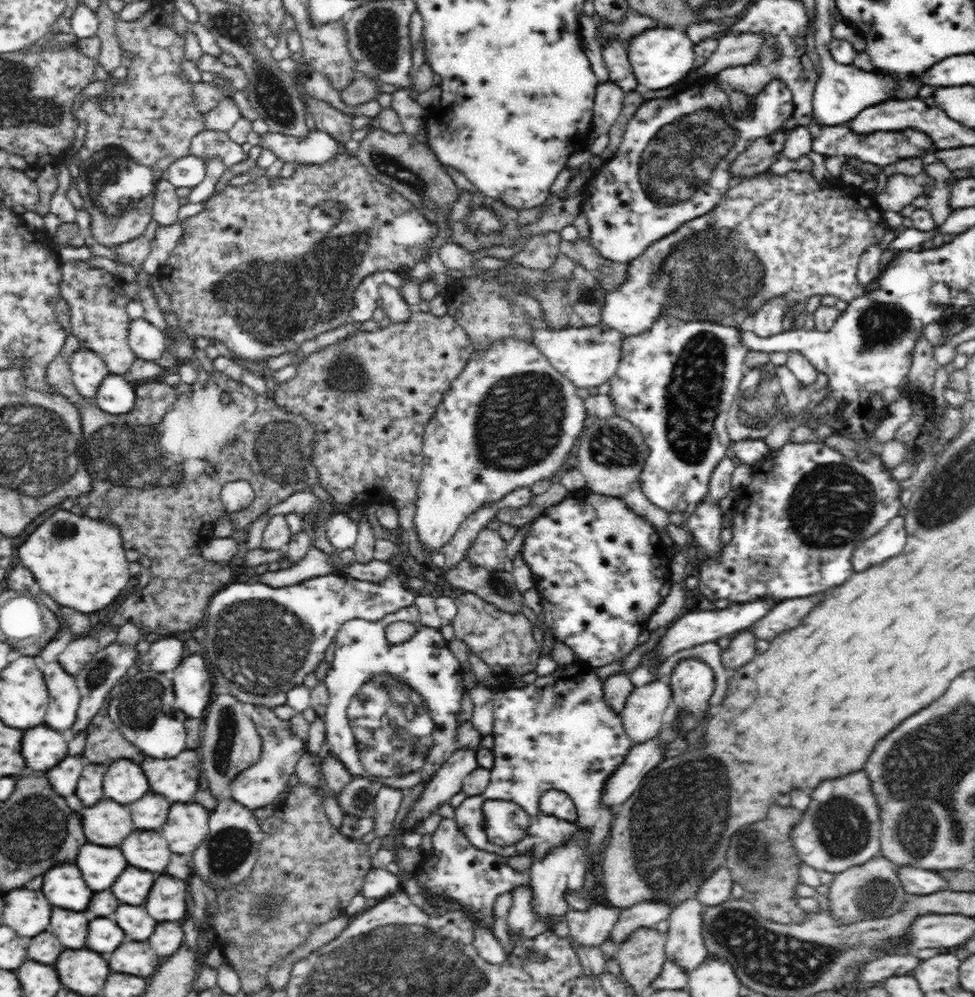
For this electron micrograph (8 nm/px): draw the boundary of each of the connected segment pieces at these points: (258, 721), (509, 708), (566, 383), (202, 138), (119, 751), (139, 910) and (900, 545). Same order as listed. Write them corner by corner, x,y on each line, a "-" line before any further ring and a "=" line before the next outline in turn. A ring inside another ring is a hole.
254,705
250,718
256,724
256,730
261,733
261,759
236,774
228,788
233,800
253,811
273,804
286,788
290,776
295,773
296,766
306,754
306,748
304,741
291,731
289,720
278,717
272,708
=
584,662
560,663
560,666
548,674
539,676
523,688
496,689
493,694
494,726
491,735
494,738
494,747
491,749
494,762
489,770
490,778
488,786
479,795
470,795
455,808
455,821
461,832
468,838
469,844
480,850
485,850
500,856
524,856
530,852
536,860
544,858
550,850
568,844
580,828
587,830
585,848
588,858
592,860
610,837
610,828
614,820
614,812
604,806
602,790
604,782
616,772
616,768
624,762
626,754
633,748
632,739
628,737
623,727
621,714
616,713
612,706
608,705
605,697
604,682
598,680
596,668
584,664
-
547,790
560,790
570,795
576,807
576,820
568,822
555,816
548,816
539,809
538,801
541,794
-
485,800
508,800
522,807
530,816
530,826
526,836
518,840
512,846
498,846
489,844
487,840
486,821
484,821
483,804
=
503,337
494,341
484,352
474,352
468,358
468,362
462,372
449,384
449,389
441,398
441,403
437,406
436,414
432,415
430,422
426,424
423,439
421,442
421,452
423,453
424,466
419,480
416,496
416,510
414,514
414,529
417,532
420,542
426,552
434,554
442,551
443,546
456,534
461,522
468,515
472,515
484,505
499,502
516,489
531,487
535,482
552,479
562,468
570,450
574,448
576,440
583,433
584,422
588,416
587,408
584,406
584,399
578,397
577,386
560,373
552,363
548,361
546,355
540,351
534,342
527,338
=
208,129
192,140
190,155
200,158
206,165
212,160
218,160
228,168
248,158
242,146
233,142
226,133
=
111,696
102,703
90,724
85,729
86,748
83,756
87,763
108,764
115,760
132,759
140,762
140,749
126,740
118,726
109,718
108,707
=
122,904
116,912
114,918
118,926
126,932
128,940
148,940
148,936
156,928
156,920
146,914
144,906
126,906
=
895,516
884,528
862,541
862,544
852,552
852,567
854,572
880,564
892,556
898,556
906,544
905,518

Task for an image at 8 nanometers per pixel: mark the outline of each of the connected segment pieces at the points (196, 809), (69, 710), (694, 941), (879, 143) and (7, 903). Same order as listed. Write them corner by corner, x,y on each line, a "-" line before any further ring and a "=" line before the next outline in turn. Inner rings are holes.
172,804
162,828
162,836
166,838
170,850
176,854
194,852
209,833
210,815
211,810
200,804
=
58,661
46,664
43,676
49,694
46,722
54,730
70,730
81,701
76,680
=
689,899
680,902
669,914
669,927
666,935
666,958
672,959
680,967
690,972
708,955
704,935
702,935
702,912
708,905
699,900
=
815,118
806,124
812,138
811,151
826,157
837,156
840,159
858,158
863,163
872,163
882,169
887,165
895,165
900,161
907,159
918,159
932,150
936,150
936,143
929,134
924,131
915,130
914,127
906,127
906,130
899,131
877,131
865,136
852,133
845,124
818,125
=
12,890
4,896
3,906
4,924
14,928
18,936
34,938
36,934
44,932
50,924
52,904
40,890

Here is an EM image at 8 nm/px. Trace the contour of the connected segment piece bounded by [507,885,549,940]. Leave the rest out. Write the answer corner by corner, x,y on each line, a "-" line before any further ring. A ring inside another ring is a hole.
522,885
515,887
513,891
513,903
508,912
507,924
509,932
515,934
515,938
534,938
540,933
548,930
549,922
541,920
531,905
532,889
530,886

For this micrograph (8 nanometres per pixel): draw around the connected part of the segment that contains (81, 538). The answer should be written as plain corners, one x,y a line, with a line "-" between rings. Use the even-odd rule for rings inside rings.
58,510
28,536
28,540
18,548
18,558
28,570
32,570
34,578
38,578
36,582
40,584
40,590
50,594
58,604
88,615
110,606
130,584
133,575
124,550
115,524
-
54,532
76,536
50,536

